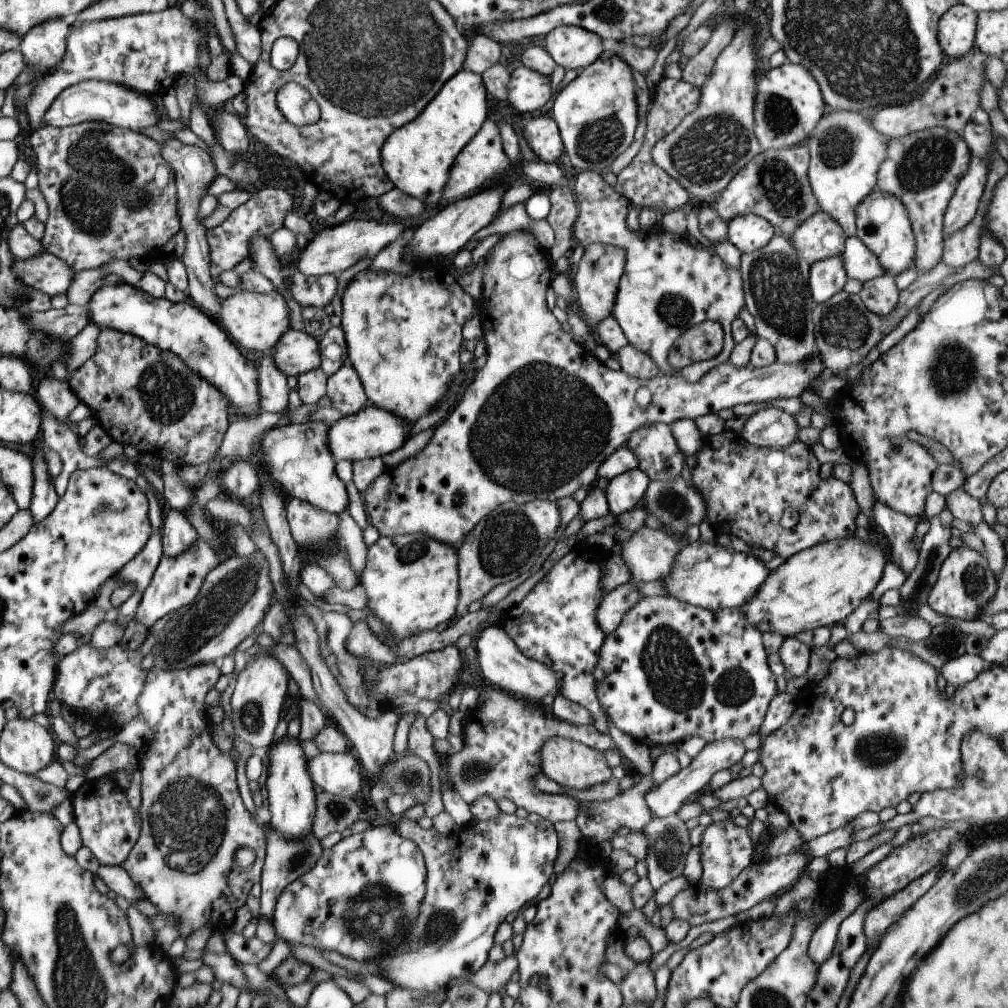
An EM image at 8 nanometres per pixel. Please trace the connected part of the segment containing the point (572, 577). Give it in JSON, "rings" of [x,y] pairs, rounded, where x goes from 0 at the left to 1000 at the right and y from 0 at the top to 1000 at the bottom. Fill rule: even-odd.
{"rings":[[[572,544],[565,545],[555,558],[552,558],[548,564],[536,577],[528,583],[528,586],[512,601],[497,607],[494,610],[496,622],[510,635],[512,641],[528,655],[544,661],[550,667],[560,669],[558,679],[556,679],[556,689],[575,698],[587,708],[589,714],[588,721],[597,728],[604,728],[602,706],[597,702],[593,689],[591,688],[592,670],[590,667],[591,659],[595,655],[595,643],[599,639],[599,625],[591,617],[591,607],[594,607],[595,597],[599,593],[597,585],[597,557],[589,556],[580,549],[575,548]]]}

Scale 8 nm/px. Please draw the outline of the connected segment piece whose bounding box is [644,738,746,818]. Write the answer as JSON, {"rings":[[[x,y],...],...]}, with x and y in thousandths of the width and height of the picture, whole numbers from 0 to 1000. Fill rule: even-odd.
{"rings":[[[716,732],[716,734],[710,734],[710,736],[702,736],[700,740],[693,746],[693,748],[687,753],[685,760],[676,762],[673,768],[669,768],[667,772],[663,772],[661,776],[657,776],[647,784],[642,786],[639,790],[643,802],[647,804],[647,810],[653,810],[653,812],[659,812],[663,809],[671,807],[674,802],[683,797],[695,788],[702,786],[704,772],[712,766],[720,762],[724,764],[728,758],[732,758],[740,743],[736,734],[732,732]]]}

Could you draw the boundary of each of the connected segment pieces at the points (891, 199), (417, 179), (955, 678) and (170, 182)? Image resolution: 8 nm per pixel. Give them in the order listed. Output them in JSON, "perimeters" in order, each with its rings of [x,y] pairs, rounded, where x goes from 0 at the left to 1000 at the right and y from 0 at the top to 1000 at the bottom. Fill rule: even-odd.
{"perimeters":[[[[867,188],[849,204],[849,234],[869,252],[879,273],[891,274],[893,270],[906,266],[910,251],[910,237],[907,234],[901,210],[887,192]]],[[[458,68],[444,78],[411,119],[389,129],[378,149],[379,167],[389,183],[422,204],[435,201],[452,155],[484,117],[483,95],[477,73]]],[[[956,648],[950,653],[938,655],[932,667],[940,679],[944,679],[947,683],[954,683],[960,677],[964,677],[977,663],[978,657],[974,651]]],[[[89,120],[62,127],[50,124],[40,127],[40,129],[34,127],[30,135],[30,143],[31,149],[34,151],[33,156],[36,157],[36,169],[39,177],[38,188],[42,190],[42,194],[44,194],[44,198],[46,198],[49,206],[48,220],[45,222],[45,230],[40,242],[42,242],[42,246],[46,250],[68,262],[69,266],[72,266],[73,269],[94,267],[101,264],[101,262],[111,260],[111,258],[128,259],[133,254],[162,252],[163,244],[177,232],[180,220],[178,210],[176,209],[175,178],[173,177],[171,167],[161,157],[161,152],[159,151],[161,144],[157,140],[132,129],[122,128],[107,122]]]]}

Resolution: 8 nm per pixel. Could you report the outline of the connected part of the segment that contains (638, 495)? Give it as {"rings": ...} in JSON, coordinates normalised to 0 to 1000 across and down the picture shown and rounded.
{"rings":[[[629,464],[604,477],[601,485],[602,498],[608,512],[625,508],[639,495],[646,476],[635,464]]]}

